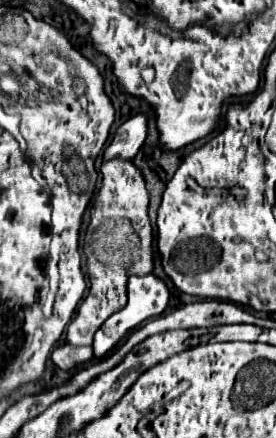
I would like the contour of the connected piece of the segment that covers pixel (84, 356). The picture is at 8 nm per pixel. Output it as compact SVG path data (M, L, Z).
M62 344L56 346L52 352L52 362L62 368L62 370L72 370L82 364L92 360L92 346L72 346L72 344Z

